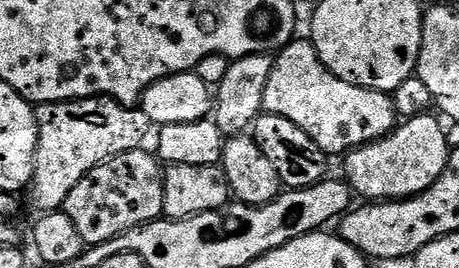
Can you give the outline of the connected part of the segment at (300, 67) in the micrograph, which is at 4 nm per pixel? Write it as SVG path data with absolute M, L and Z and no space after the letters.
M294 41L276 56L267 89L263 93L263 108L268 114L295 121L295 125L299 125L299 129L303 129L303 133L307 133L307 137L311 137L311 141L315 141L315 145L319 145L319 149L323 149L329 157L341 157L354 147L365 147L376 139L384 139L399 123L392 94L372 91L370 87L360 87L335 77L335 73L331 73L323 65L323 61L317 56L317 50L309 41Z

